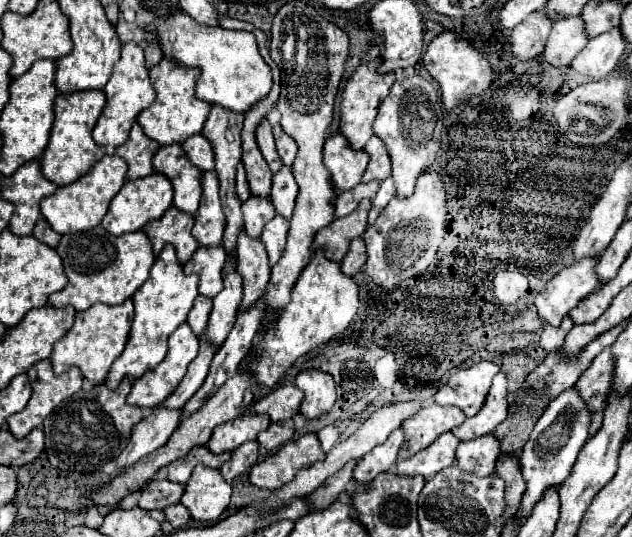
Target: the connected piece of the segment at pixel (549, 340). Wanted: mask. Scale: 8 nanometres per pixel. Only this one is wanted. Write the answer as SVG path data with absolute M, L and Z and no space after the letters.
M564 317L562 325L560 327L552 327L552 325L544 325L544 331L542 331L542 337L540 337L540 345L546 353L556 353L562 345L564 345L564 337L566 333L574 327L572 319L570 317Z

